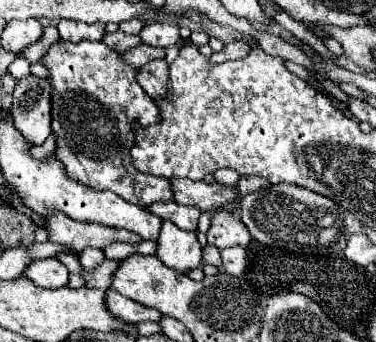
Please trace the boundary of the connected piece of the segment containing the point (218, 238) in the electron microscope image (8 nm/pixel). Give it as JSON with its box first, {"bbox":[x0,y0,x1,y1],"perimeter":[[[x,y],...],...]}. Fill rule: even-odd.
{"bbox":[207,211,251,249],"perimeter":[[[219,211],[213,215],[211,219],[211,227],[207,233],[207,241],[209,245],[223,249],[223,247],[247,247],[251,237],[247,227],[243,225],[243,221],[239,219],[237,213],[233,211]]]}

